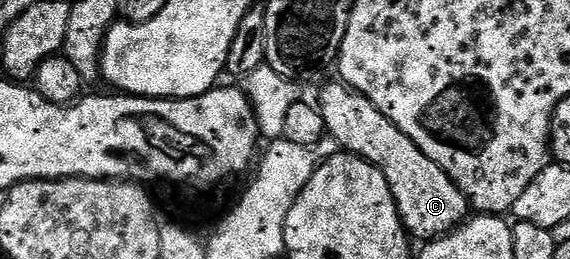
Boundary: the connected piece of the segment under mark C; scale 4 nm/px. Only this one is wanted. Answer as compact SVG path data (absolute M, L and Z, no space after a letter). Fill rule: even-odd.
M342 81L334 82L327 83L320 89L317 100L326 134L338 141L344 152L361 157L369 161L369 165L381 169L385 181L389 181L393 201L408 236L430 241L446 235L448 231L454 231L469 215L467 198L463 196L459 186L445 173L445 169L441 169L441 165L437 165L437 161L429 161L429 157L425 157L425 153L421 153L421 149L417 149L417 145L413 145L413 141L409 141L409 137L405 137L405 133L401 133L401 129L397 129L397 125L393 125L393 121L389 121L385 113L377 109L377 105L373 105L373 101L369 101L364 95L355 94L354 89Z

